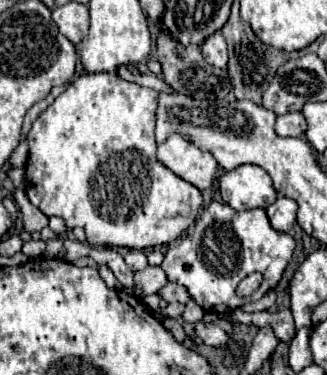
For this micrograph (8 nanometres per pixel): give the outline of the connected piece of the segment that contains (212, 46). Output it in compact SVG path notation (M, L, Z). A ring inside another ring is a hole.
M222 32L212 34L212 36L200 46L200 50L202 50L204 60L206 60L210 66L226 68L226 64L228 64L228 50L226 50L226 40L224 40Z

